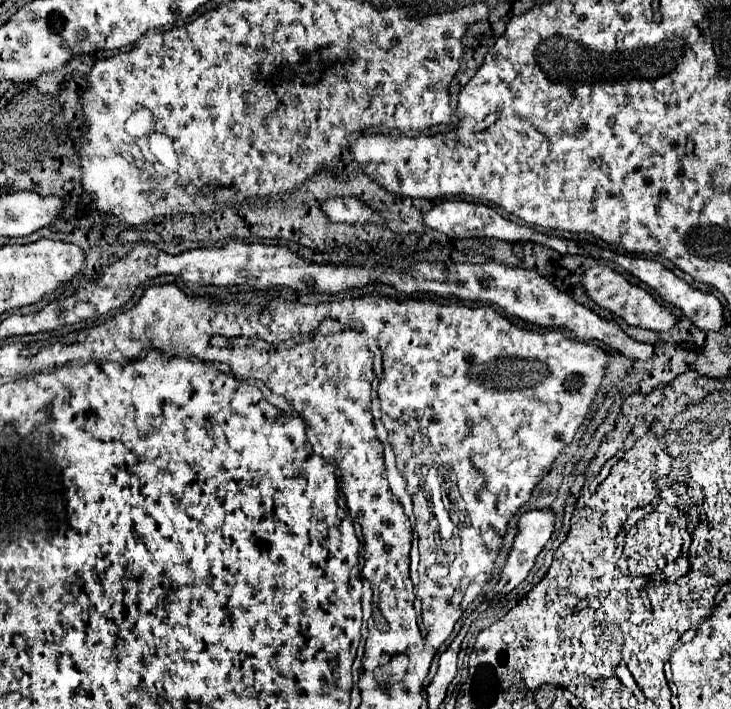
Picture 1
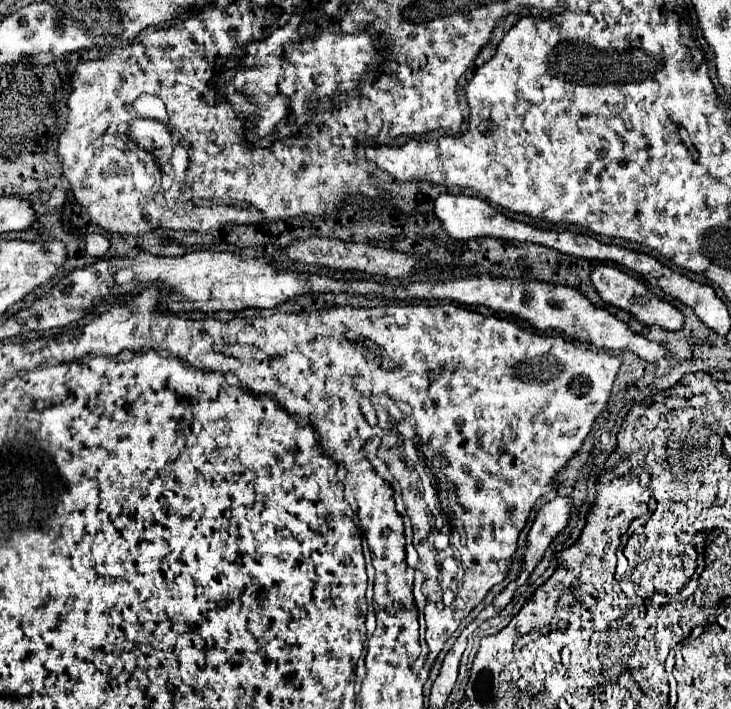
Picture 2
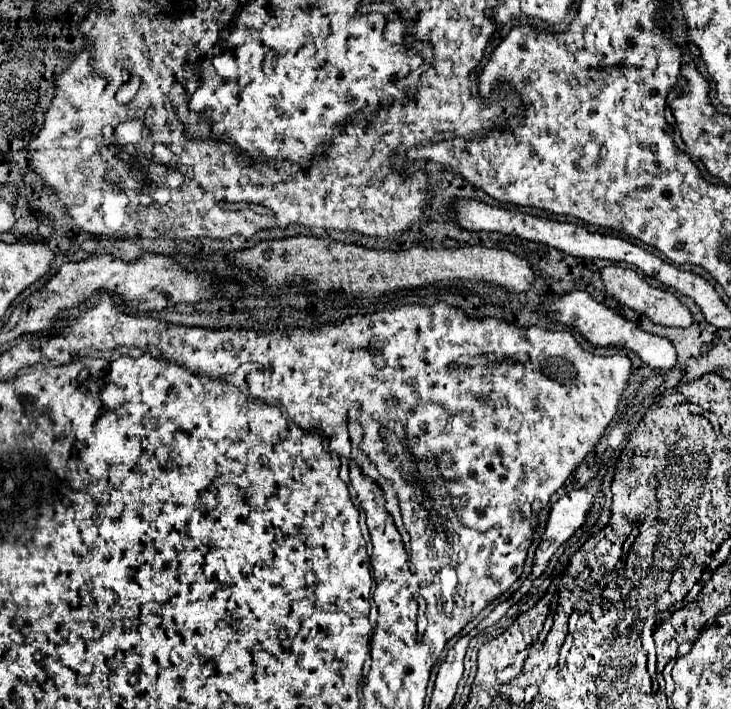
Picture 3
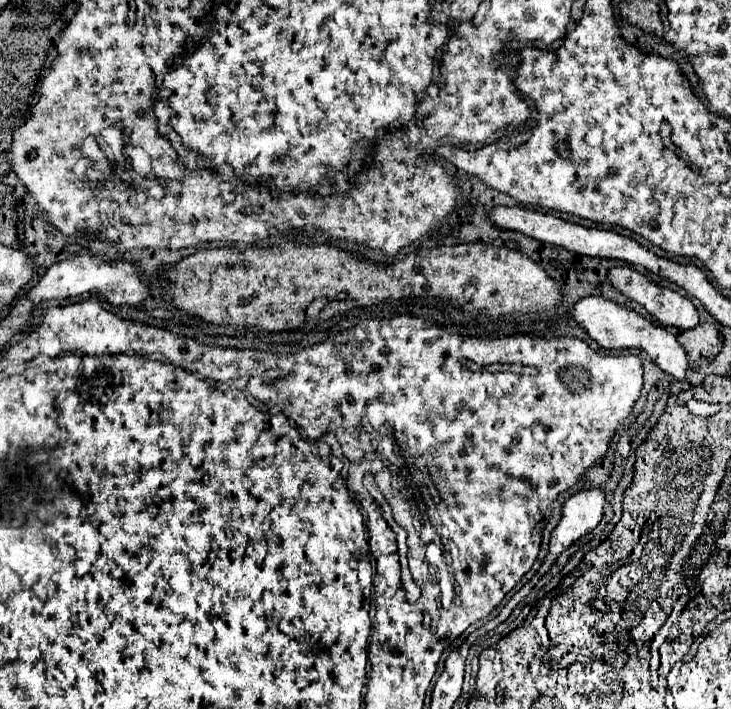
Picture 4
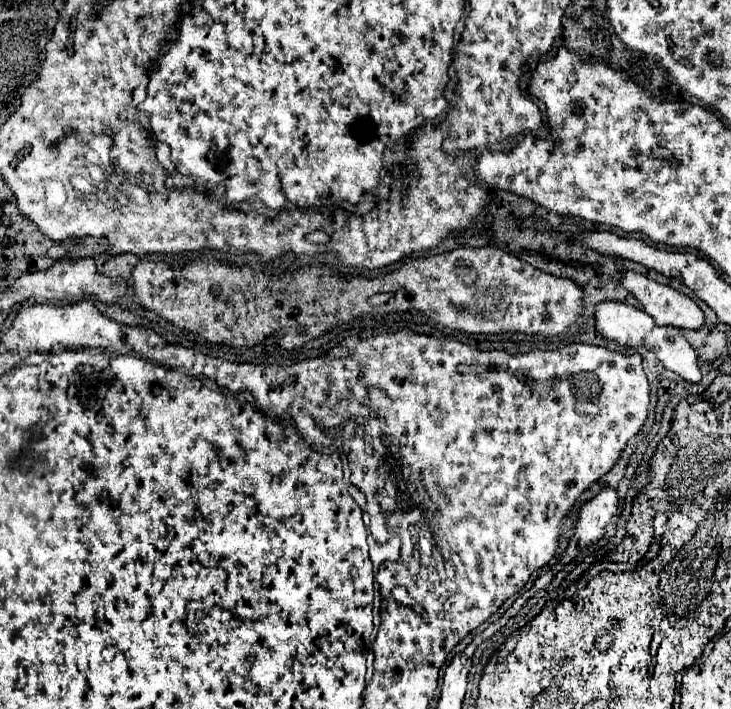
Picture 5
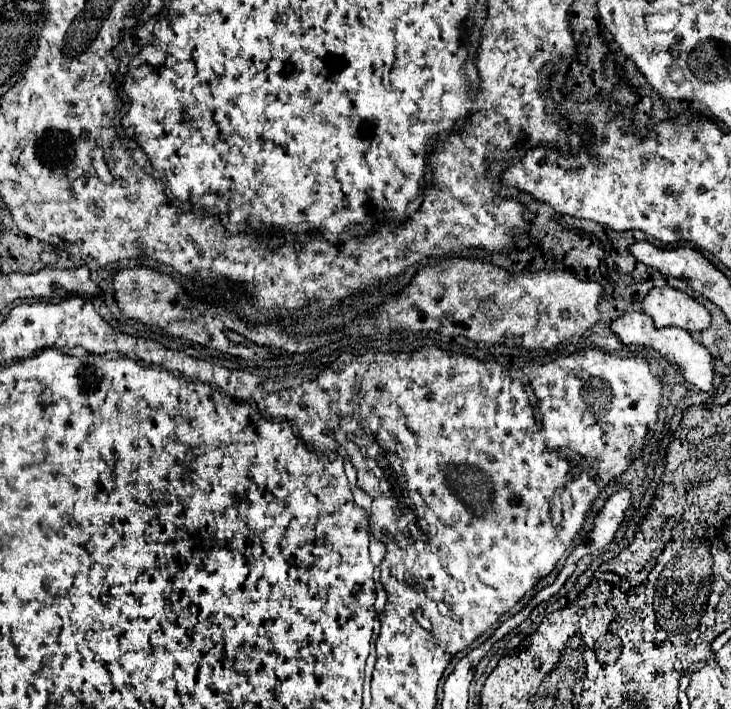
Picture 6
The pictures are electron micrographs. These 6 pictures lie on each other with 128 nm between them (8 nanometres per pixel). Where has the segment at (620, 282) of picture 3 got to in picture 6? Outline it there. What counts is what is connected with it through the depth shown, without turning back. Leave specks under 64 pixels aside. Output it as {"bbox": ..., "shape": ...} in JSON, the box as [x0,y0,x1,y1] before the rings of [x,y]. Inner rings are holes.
{"bbox":[642,288,710,332],"shape":[[[652,288],[642,304],[658,328],[678,326],[688,332],[700,332],[710,326],[710,312],[676,288]]]}

